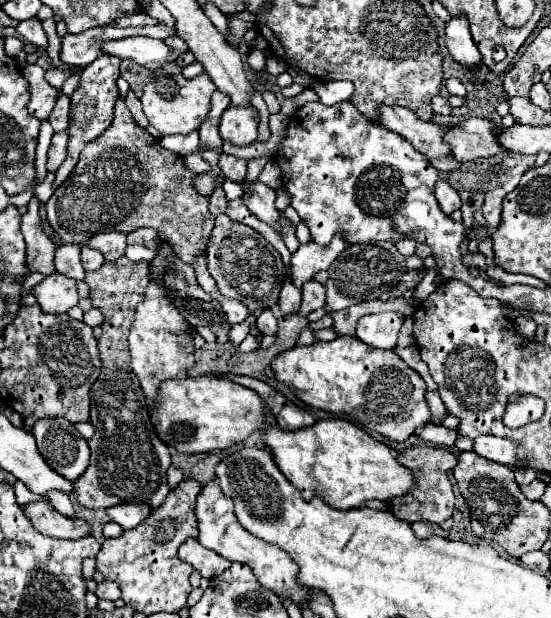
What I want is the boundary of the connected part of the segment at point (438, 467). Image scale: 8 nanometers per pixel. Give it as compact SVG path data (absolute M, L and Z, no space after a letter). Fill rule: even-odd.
M416 445L406 449L396 457L400 465L412 471L414 475L414 487L404 495L404 497L394 497L388 501L388 507L392 515L400 521L416 523L416 521L428 521L428 523L442 523L446 521L455 507L455 496L452 484L448 480L448 471L456 465L456 455L444 447L434 447L434 445Z

